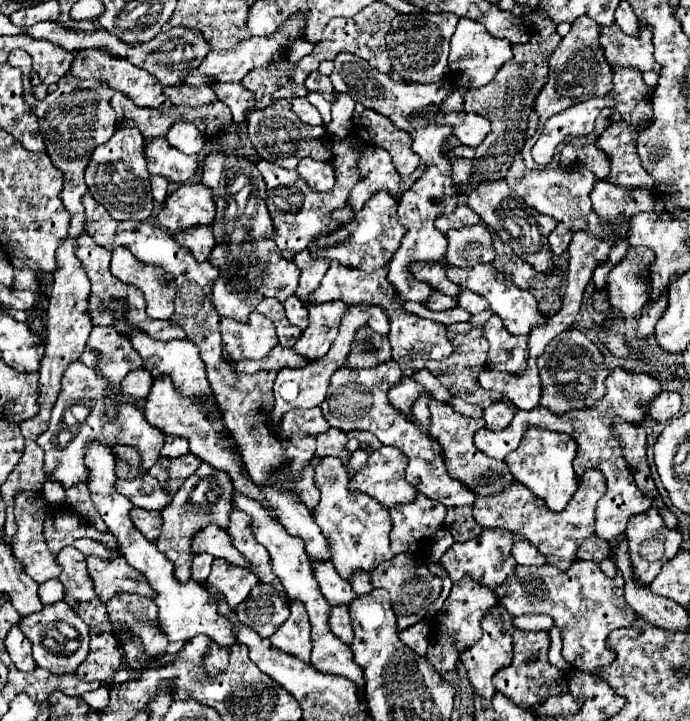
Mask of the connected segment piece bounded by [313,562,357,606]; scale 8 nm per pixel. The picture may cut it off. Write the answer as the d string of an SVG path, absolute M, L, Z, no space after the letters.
M317 562L313 566L313 570L315 570L315 578L321 586L321 592L331 606L349 606L357 598L351 584L347 580L339 578L339 574L331 566L331 562Z

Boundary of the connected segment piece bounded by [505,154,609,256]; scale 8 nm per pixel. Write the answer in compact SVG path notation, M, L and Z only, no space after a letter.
M515 154L515 162L509 168L505 180L511 186L511 190L515 190L515 194L519 194L519 198L523 198L527 202L527 206L557 220L557 228L549 236L549 244L551 244L553 254L559 256L559 254L567 252L569 242L573 240L573 234L577 230L591 230L593 236L597 236L597 238L609 236L603 230L605 220L601 216L597 216L597 212L591 206L589 194L593 190L595 178L587 168L581 166L581 168L573 168L573 170L563 170L559 166L557 170L529 170L529 168L525 168L521 154Z

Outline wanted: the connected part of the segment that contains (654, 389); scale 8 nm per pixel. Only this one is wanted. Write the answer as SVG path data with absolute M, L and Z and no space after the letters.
M615 368L607 378L607 394L591 410L571 410L561 418L551 414L543 406L537 406L535 410L529 410L529 412L517 410L511 424L507 426L507 430L501 430L501 432L479 430L475 434L475 446L481 452L485 452L487 456L503 460L509 452L513 452L519 446L519 442L521 442L521 438L523 438L523 434L527 432L529 426L569 434L577 442L577 456L575 456L577 478L581 478L587 468L601 470L603 476L605 476L607 492L599 500L599 508L597 508L597 534L599 534L599 538L613 542L619 534L625 532L629 518L635 516L635 514L647 512L653 506L653 500L637 490L637 486L633 482L633 474L627 468L627 462L621 454L619 440L611 432L611 422L613 422L613 418L621 416L621 418L627 418L633 424L641 424L643 418L647 418L647 406L651 404L653 398L657 398L659 392L661 392L661 384L659 384L657 378L651 378L647 374L631 374L631 372L625 372L621 368Z

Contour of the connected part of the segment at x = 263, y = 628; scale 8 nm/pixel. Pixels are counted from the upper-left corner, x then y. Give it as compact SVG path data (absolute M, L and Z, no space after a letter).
M261 582L235 608L235 614L241 624L251 626L259 636L269 638L289 618L289 600L283 602L283 596L279 596L271 584Z

